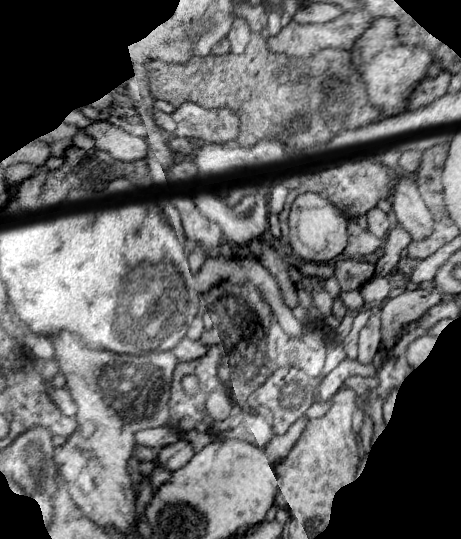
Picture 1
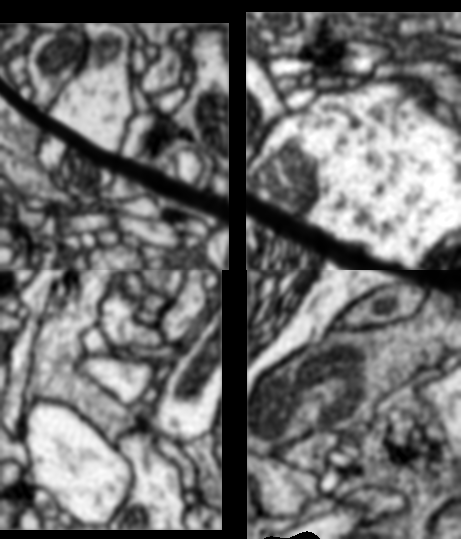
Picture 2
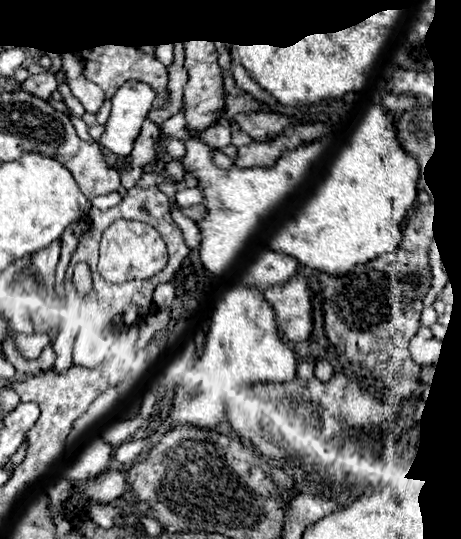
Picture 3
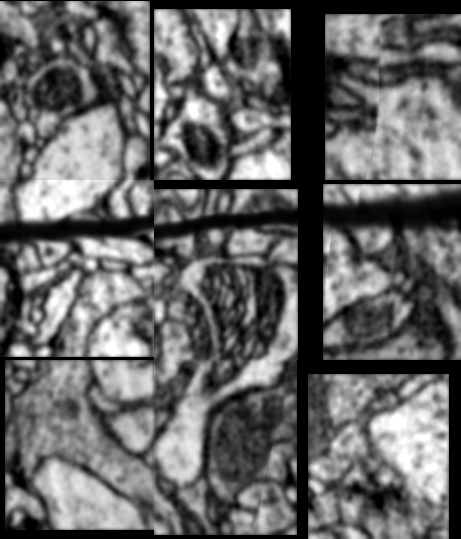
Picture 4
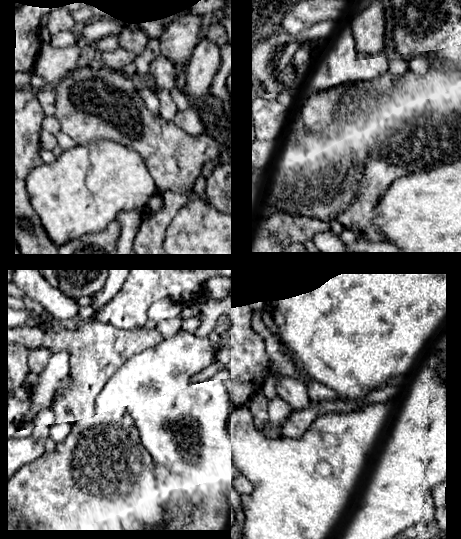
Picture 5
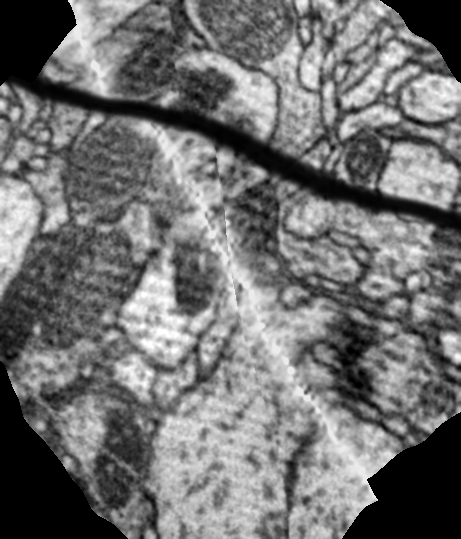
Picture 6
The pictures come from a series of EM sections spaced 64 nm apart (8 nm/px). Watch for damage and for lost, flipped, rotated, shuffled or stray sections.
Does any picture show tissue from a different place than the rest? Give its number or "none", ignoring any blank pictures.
none

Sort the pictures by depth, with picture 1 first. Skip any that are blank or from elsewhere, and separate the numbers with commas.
1, 2, 4, 3, 5, 6

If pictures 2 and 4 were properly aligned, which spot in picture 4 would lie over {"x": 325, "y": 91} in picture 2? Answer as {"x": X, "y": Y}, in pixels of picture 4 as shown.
{"x": 331, "y": 138}

